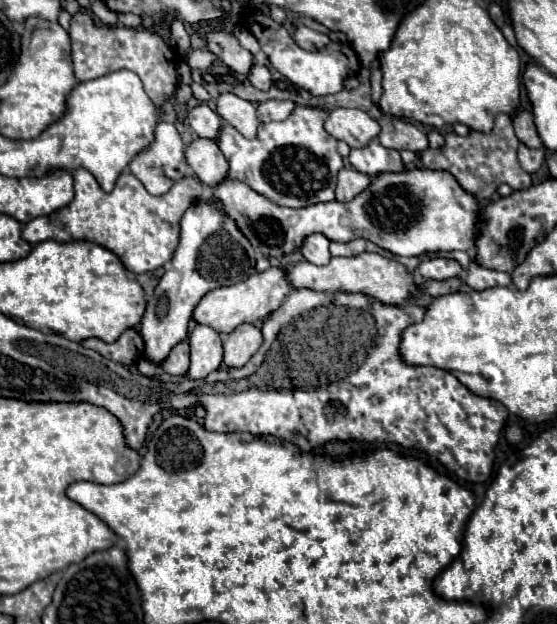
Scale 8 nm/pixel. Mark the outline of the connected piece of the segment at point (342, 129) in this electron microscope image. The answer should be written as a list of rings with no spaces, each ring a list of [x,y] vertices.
[[[336,108],[328,114],[324,128],[338,140],[348,142],[350,148],[362,148],[378,136],[380,126],[364,110],[358,108]]]

